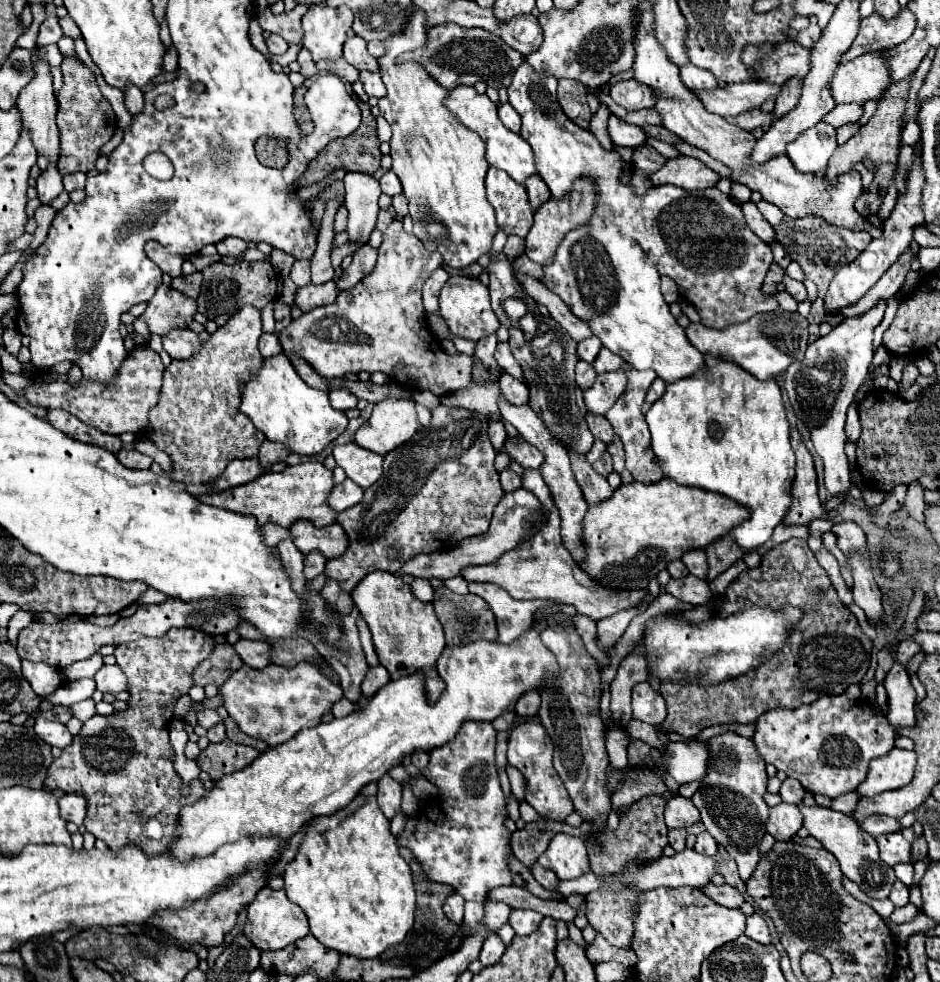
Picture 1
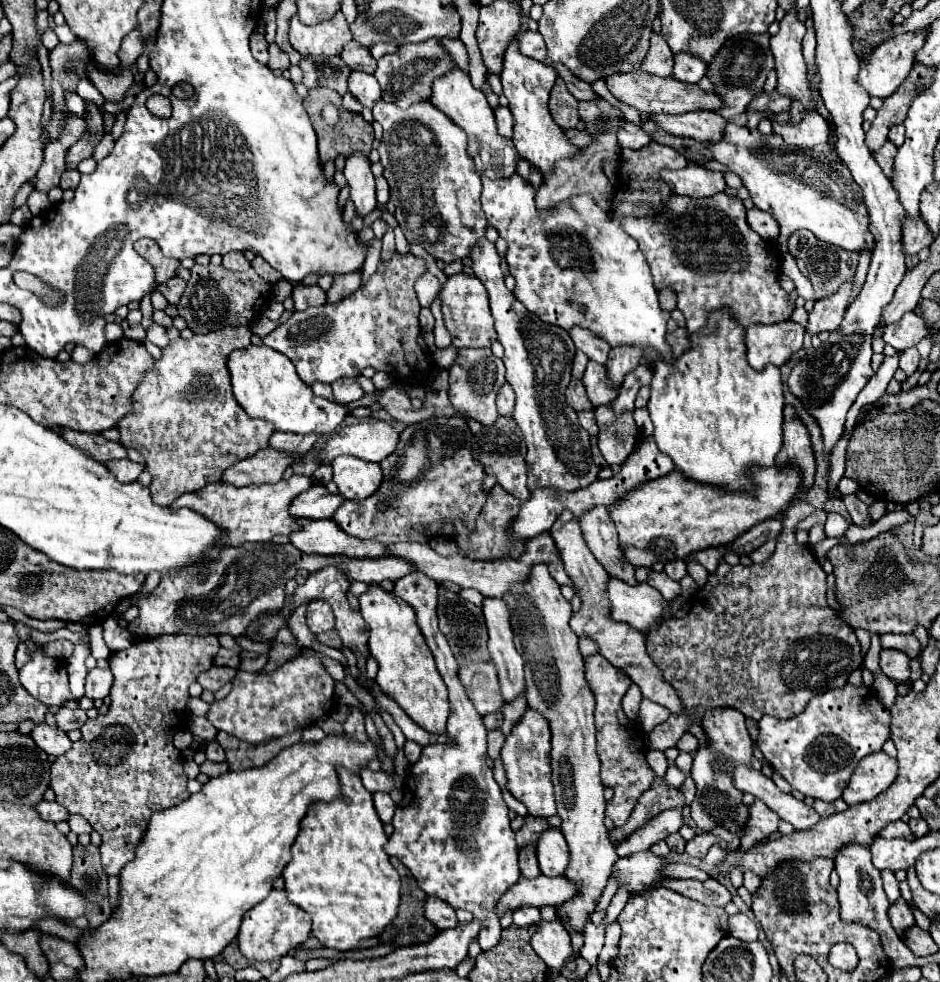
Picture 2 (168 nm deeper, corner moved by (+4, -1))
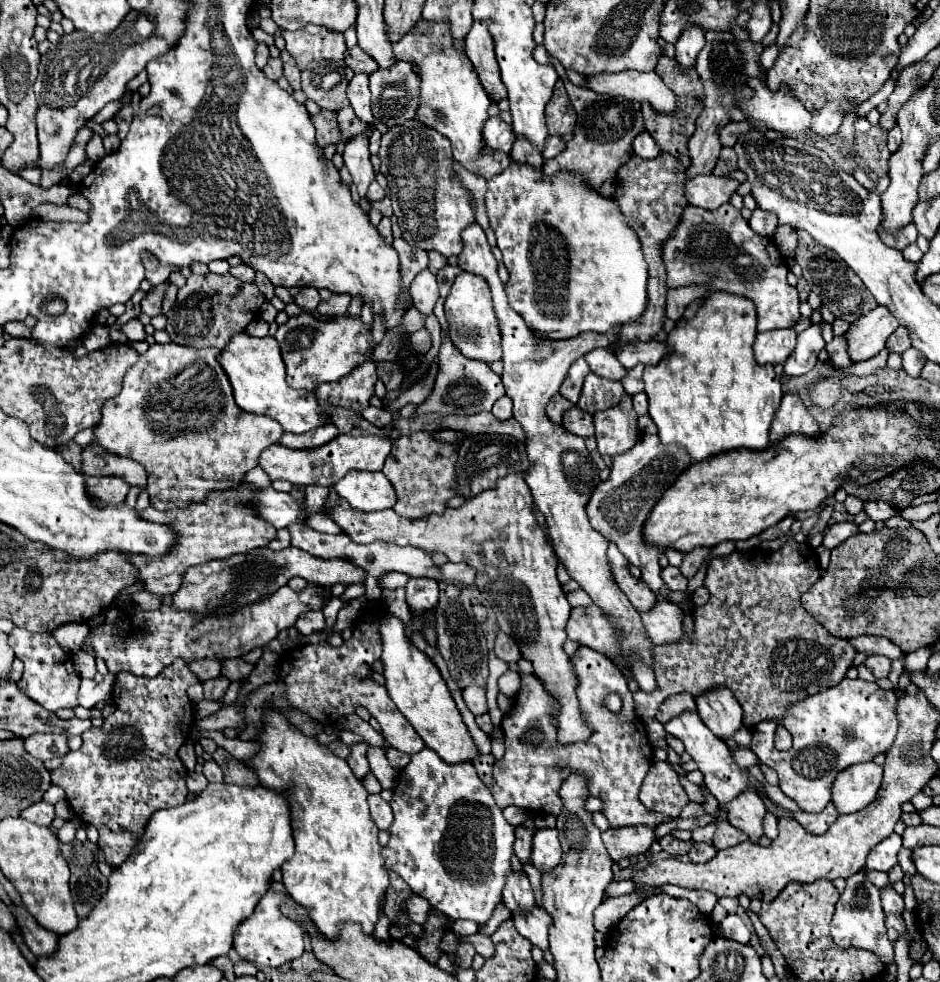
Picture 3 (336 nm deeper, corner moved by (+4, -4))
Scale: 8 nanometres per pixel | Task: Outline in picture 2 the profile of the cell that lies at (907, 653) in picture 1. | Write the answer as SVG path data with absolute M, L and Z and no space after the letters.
M882 650L880 652L880 670L894 680L910 678L910 658L900 650Z

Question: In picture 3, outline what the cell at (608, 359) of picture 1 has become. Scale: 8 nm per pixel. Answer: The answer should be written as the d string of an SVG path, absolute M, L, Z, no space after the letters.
M588 373L584 387L582 387L582 395L576 405L582 411L596 413L600 409L610 409L618 405L622 395L624 395L624 389L620 381L612 381L612 379L604 379L594 373Z

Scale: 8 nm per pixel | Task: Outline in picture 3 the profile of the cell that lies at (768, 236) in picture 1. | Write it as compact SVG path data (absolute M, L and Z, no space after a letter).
M754 209L754 213L752 213L752 217L750 217L748 223L750 223L750 227L752 227L756 233L760 233L762 237L774 237L776 227L778 227L776 217L774 217L772 213L762 211L762 209Z

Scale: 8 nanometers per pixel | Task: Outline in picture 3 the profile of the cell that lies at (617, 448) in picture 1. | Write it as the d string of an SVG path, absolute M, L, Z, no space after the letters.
M624 395L616 407L594 413L598 453L604 457L616 457L626 453L640 439L636 425L636 411L632 409L632 397Z

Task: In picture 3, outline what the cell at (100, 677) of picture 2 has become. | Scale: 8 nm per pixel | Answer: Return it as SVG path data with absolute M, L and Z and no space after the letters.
M110 671L104 675L102 683L96 683L94 679L82 679L80 691L78 691L78 703L82 707L92 709L96 703L108 701L112 687L114 687L114 679L116 679L116 675L110 673Z

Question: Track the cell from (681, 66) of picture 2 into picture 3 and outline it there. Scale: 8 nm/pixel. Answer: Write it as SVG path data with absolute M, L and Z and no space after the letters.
M698 27L686 29L676 43L676 61L682 69L692 69L696 65L696 57L704 45L704 31Z

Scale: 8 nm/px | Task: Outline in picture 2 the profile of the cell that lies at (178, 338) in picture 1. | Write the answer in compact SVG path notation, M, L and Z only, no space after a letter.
M152 324L148 330L146 330L146 340L150 340L152 344L156 344L158 348L166 348L168 346L168 338L166 338L166 330L158 324Z

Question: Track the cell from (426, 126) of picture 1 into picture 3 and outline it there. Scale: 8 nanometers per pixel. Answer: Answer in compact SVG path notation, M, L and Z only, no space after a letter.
M420 119L390 127L380 143L380 173L388 179L386 195L392 199L402 239L412 247L438 251L444 257L460 255L460 235L468 225L476 223L476 207L470 189L462 185L462 179L454 171L448 137L424 125Z

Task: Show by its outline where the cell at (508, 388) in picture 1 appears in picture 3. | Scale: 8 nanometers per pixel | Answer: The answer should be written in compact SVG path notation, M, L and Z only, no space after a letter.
M506 395L500 397L500 399L494 403L492 413L494 413L500 421L510 419L510 417L512 417L512 401L510 401L510 397L506 397Z

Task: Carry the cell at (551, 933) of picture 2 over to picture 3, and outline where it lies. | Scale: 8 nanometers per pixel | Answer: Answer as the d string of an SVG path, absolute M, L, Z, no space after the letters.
M536 907L534 913L530 913L530 917L512 917L512 919L522 937L526 937L534 947L540 947L542 951L548 949L548 931L552 917L544 909Z

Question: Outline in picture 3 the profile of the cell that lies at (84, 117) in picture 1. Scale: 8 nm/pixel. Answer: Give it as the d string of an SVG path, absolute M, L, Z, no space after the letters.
M94 133L92 139L88 141L88 145L86 145L86 155L88 155L88 159L90 159L92 163L96 163L98 159L102 159L102 157L106 155L106 151L104 151L104 147L102 147L102 137L100 137L98 133Z

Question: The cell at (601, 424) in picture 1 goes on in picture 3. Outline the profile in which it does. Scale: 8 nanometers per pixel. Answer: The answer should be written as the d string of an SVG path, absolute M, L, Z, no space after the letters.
M568 409L562 417L562 425L566 429L570 429L570 433L578 433L580 437L590 437L594 435L594 423L592 423L592 415L582 411L582 409Z

